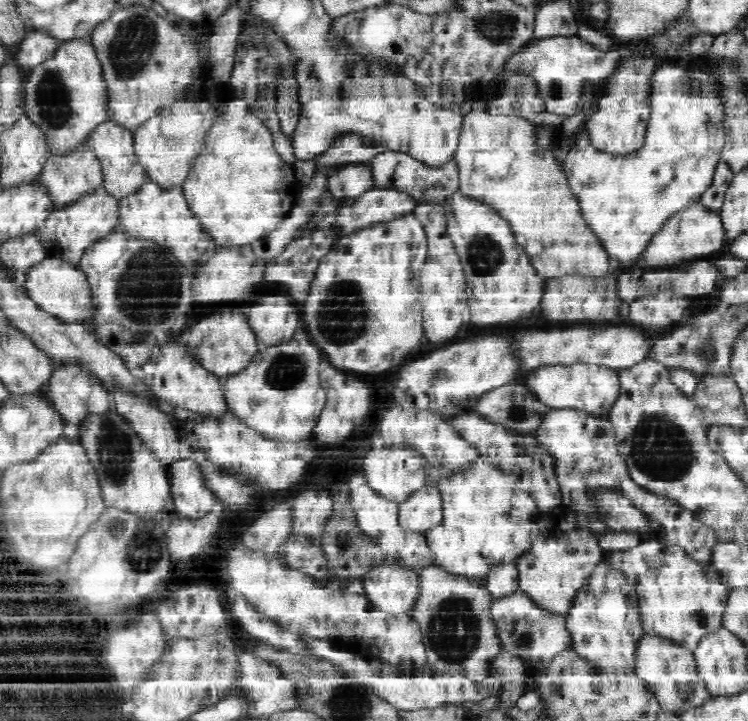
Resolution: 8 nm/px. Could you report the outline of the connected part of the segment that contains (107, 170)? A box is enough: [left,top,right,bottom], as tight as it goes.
[89,118,147,199]

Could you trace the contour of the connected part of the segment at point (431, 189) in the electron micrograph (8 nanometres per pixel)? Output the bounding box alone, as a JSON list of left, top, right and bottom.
[370,149,459,205]

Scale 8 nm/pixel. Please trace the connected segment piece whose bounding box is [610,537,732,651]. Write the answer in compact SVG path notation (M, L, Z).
M652 537L632 548L613 551L610 562L636 587L643 630L658 630L658 634L694 651L702 635L723 624L732 587L712 559L700 562L684 546Z

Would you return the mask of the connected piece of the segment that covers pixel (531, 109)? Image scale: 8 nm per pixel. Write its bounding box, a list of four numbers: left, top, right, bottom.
[486,75,566,128]

